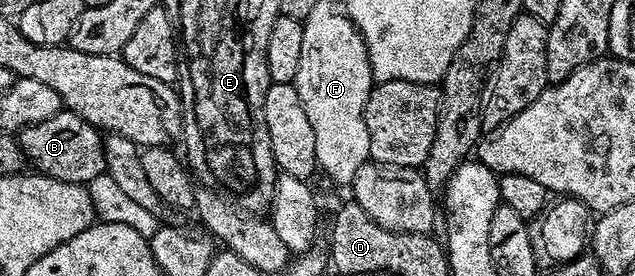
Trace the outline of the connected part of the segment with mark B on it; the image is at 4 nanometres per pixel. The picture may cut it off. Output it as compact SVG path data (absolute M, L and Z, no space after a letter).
M62 111L20 130L19 144L26 162L34 165L38 174L66 181L72 185L85 185L105 173L105 143L98 126L84 121L78 113Z

